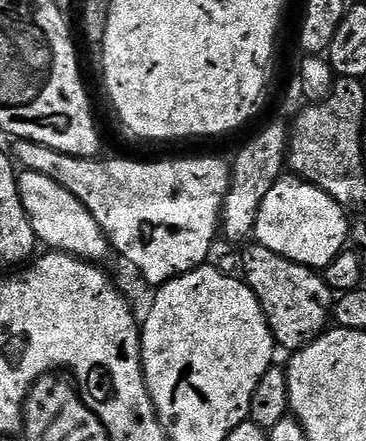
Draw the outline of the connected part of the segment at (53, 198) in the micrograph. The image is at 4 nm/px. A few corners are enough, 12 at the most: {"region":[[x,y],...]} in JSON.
{"region":[[18,173],[40,245],[103,262],[109,241],[87,207],[45,174]]}

